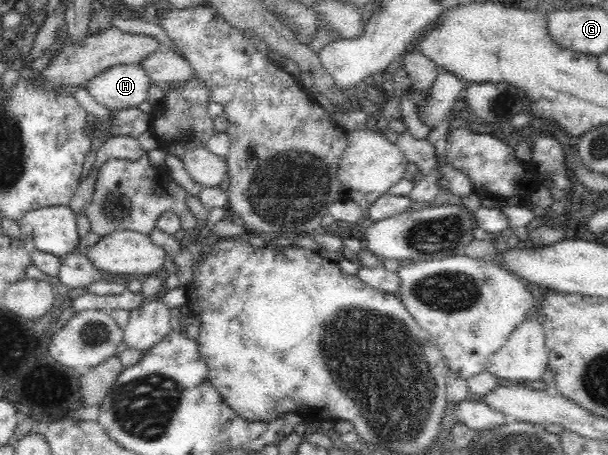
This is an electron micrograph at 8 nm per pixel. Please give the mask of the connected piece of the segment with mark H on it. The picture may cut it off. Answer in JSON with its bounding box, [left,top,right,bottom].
[84,63,151,113]

